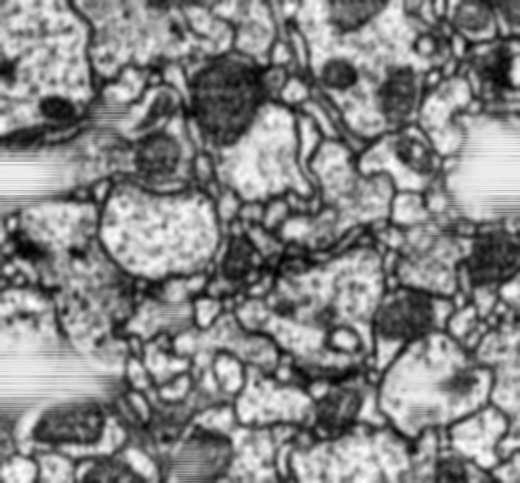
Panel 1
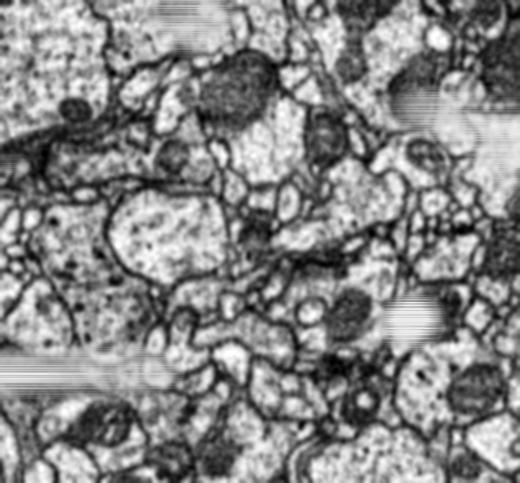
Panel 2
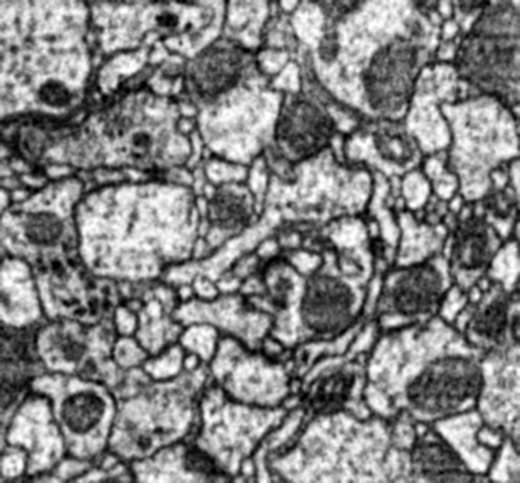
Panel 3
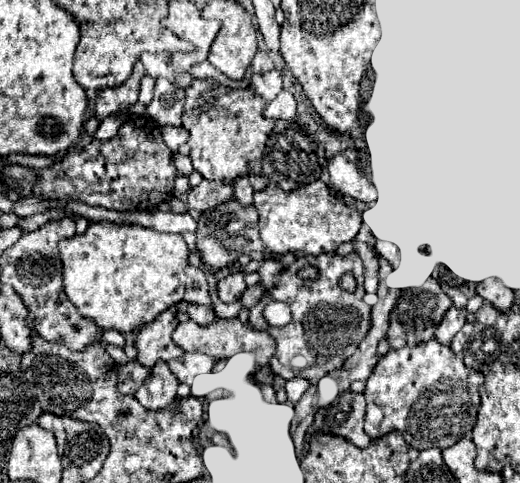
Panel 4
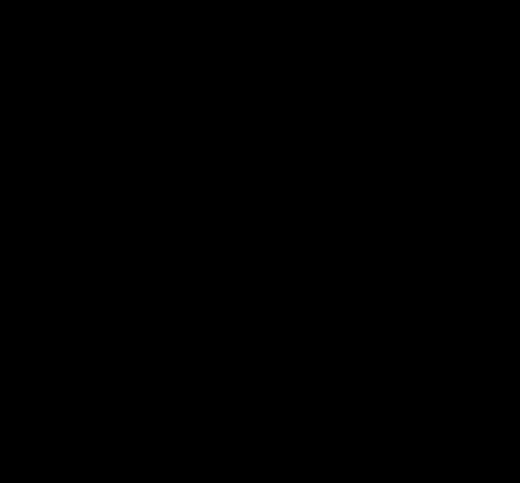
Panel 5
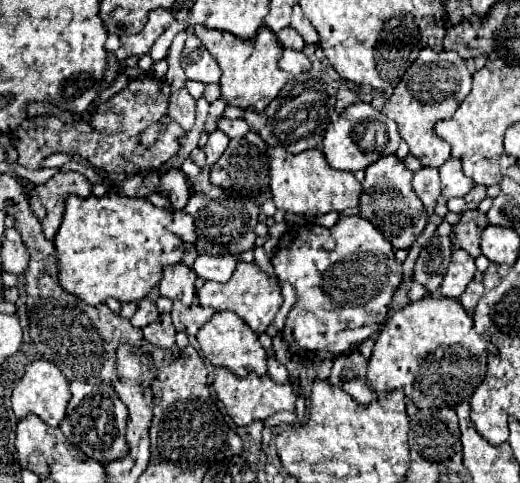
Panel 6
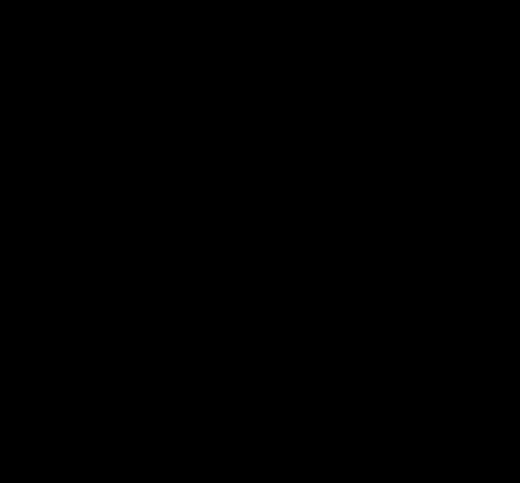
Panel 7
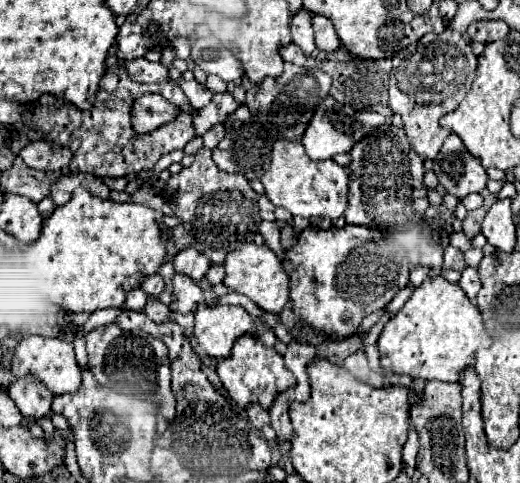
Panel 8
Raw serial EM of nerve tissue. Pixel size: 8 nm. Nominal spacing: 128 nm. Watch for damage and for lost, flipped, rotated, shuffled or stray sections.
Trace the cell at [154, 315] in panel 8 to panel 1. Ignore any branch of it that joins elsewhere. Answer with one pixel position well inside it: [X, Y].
[175, 392]

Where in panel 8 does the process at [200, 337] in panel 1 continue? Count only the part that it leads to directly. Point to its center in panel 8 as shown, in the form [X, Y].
[252, 270]

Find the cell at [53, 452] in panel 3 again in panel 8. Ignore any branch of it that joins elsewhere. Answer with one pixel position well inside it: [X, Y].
[52, 359]

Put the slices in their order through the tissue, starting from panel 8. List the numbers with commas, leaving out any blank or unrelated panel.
8, 6, 4, 3, 2, 1

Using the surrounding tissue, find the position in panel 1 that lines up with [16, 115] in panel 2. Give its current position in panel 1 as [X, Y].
[1, 111]

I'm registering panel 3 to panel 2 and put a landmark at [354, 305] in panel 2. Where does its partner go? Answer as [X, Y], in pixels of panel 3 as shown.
[326, 297]

